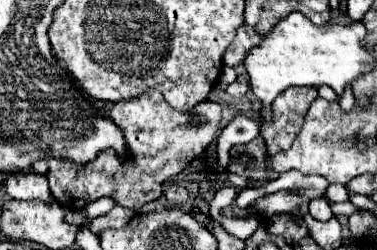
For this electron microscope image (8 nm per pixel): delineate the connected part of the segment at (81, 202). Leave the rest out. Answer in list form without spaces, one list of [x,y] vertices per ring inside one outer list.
[[[148,89],[140,97],[114,103],[104,113],[124,131],[128,149],[132,153],[130,163],[120,165],[114,151],[102,153],[88,165],[74,165],[70,161],[48,161],[48,183],[52,197],[66,209],[82,211],[88,203],[100,197],[112,197],[126,209],[140,211],[142,205],[160,199],[162,185],[184,171],[192,159],[200,157],[206,147],[220,135],[222,109],[214,101],[202,101],[192,111],[180,113],[172,109],[156,89]]]

